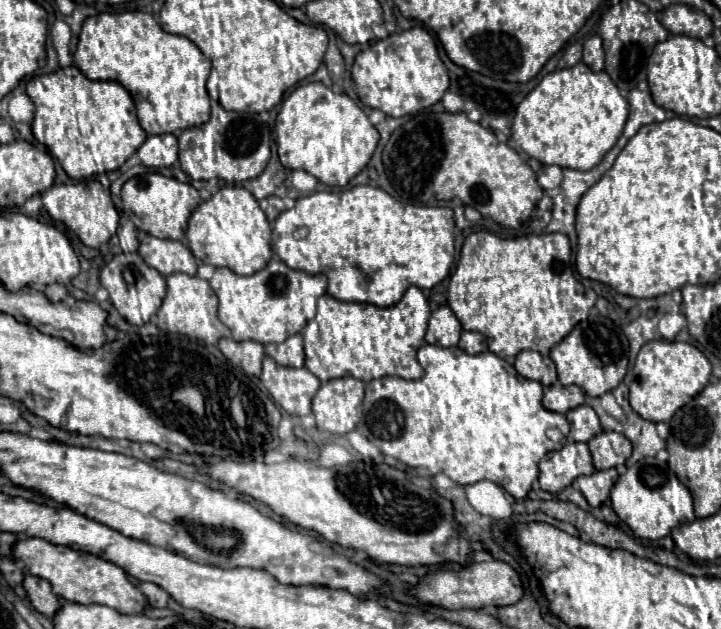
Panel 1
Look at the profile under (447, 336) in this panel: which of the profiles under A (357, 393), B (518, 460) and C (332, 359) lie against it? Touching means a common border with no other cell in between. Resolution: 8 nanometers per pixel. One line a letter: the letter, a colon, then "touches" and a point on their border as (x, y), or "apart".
A: apart
B: touches (440, 345)
C: touches (427, 327)

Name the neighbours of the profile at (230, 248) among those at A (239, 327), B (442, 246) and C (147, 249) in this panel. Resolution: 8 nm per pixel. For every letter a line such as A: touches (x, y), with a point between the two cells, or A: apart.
A: touches (252, 273)
B: touches (271, 240)
C: touches (190, 250)

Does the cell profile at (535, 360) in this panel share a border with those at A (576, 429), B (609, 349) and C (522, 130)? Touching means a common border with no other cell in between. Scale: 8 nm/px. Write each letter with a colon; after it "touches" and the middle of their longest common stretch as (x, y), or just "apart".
A: apart
B: touches (555, 367)
C: apart

